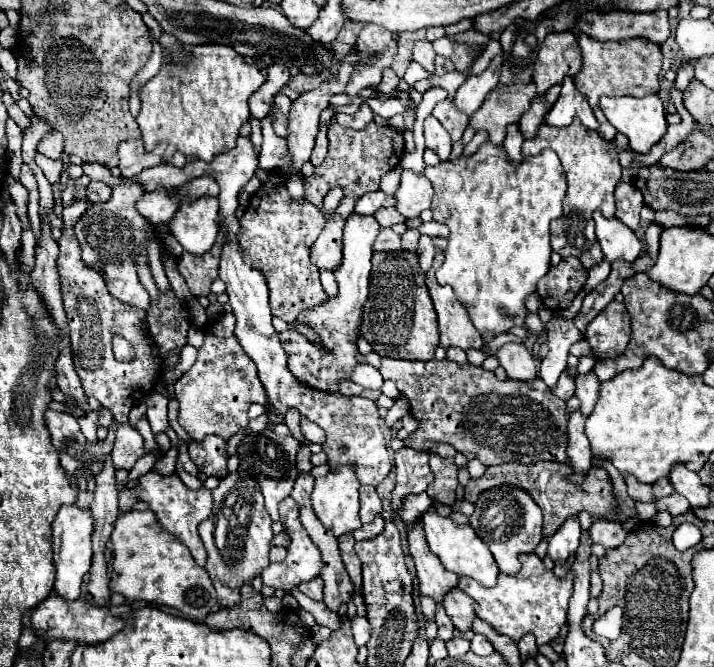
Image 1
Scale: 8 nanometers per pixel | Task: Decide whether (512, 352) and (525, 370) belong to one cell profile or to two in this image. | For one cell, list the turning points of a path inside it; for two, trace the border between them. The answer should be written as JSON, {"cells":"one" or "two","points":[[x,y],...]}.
{"cells":"one","points":[[518,363]]}

